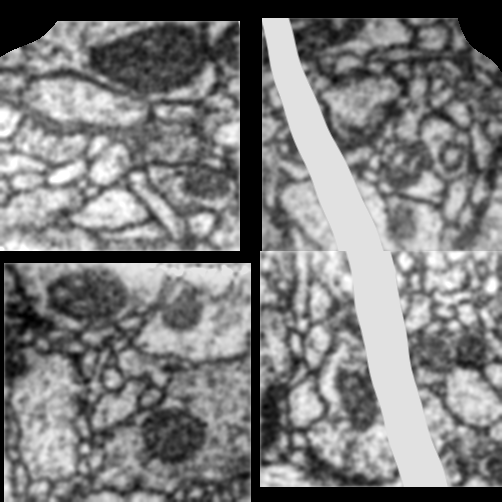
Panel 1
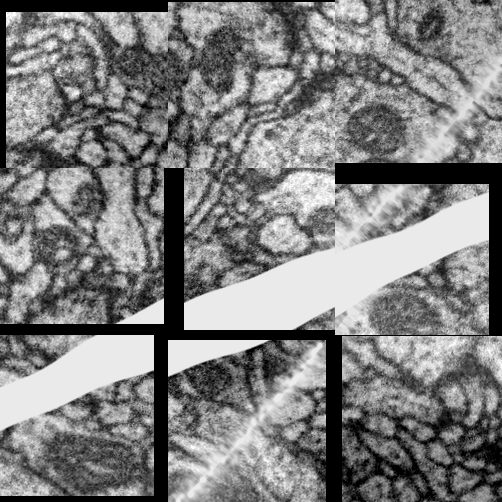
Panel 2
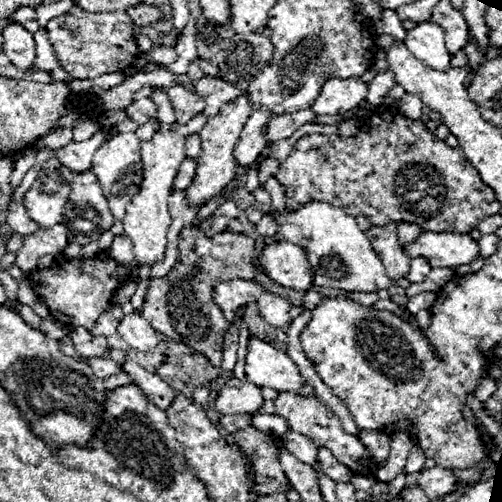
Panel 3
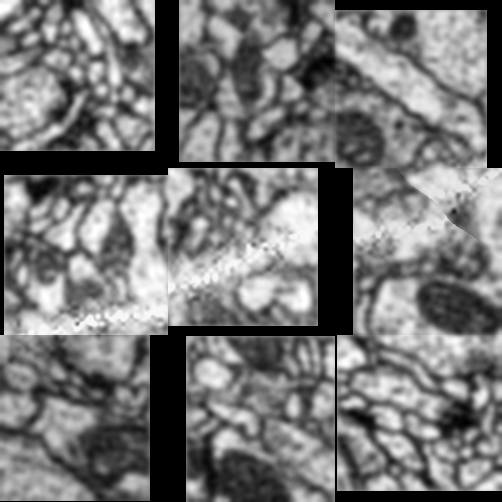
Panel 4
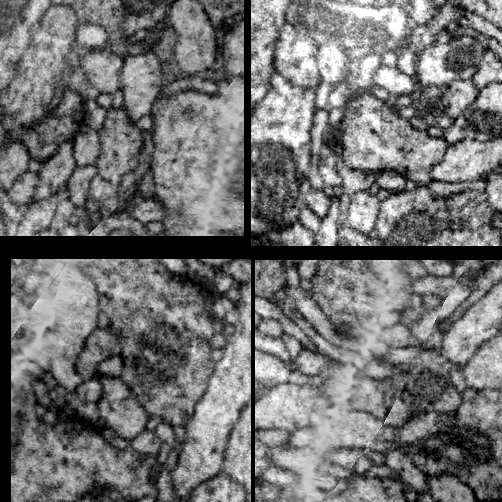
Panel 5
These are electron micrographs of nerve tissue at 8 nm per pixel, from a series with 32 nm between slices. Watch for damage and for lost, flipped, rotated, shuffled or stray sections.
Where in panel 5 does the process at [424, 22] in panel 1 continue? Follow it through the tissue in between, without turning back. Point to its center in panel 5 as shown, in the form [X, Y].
[294, 58]

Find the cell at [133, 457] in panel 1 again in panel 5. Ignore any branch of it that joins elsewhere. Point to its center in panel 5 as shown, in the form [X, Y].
[162, 323]

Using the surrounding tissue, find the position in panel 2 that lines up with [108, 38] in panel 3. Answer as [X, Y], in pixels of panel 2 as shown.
[36, 99]

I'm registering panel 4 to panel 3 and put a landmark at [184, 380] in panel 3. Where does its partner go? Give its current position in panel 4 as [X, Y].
[270, 403]

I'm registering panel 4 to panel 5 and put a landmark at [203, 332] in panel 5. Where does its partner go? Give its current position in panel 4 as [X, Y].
[339, 92]

